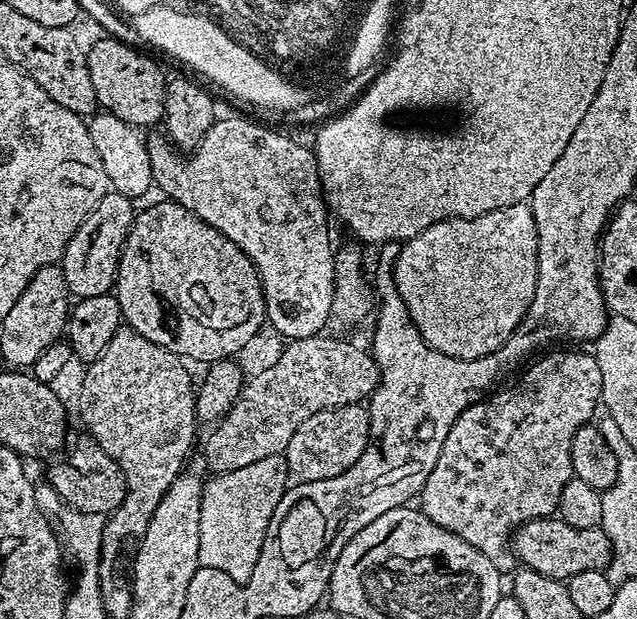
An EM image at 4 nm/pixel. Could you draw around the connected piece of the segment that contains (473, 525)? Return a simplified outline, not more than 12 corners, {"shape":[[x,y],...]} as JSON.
{"shape":[[593,352],[550,353],[452,423],[426,517],[515,568],[557,514]]}

